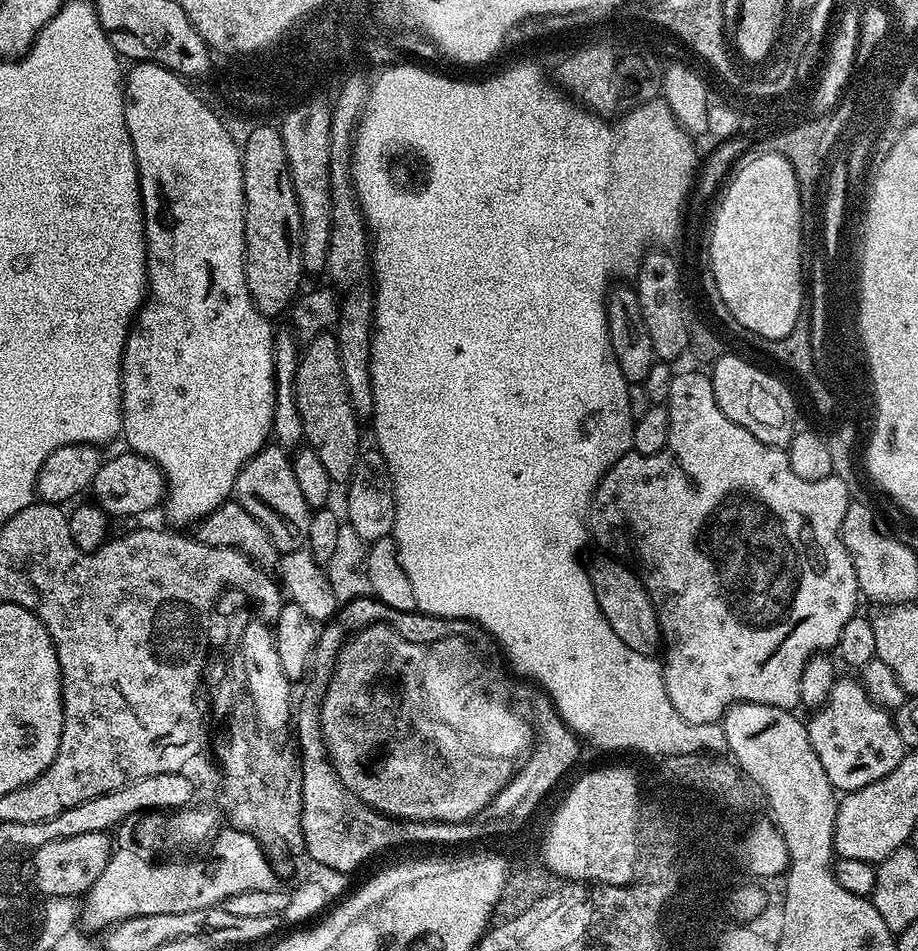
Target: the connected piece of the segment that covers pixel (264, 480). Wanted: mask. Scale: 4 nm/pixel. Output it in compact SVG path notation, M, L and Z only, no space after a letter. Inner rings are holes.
M265 446L261 452L254 454L250 462L242 468L236 479L234 489L235 503L243 506L274 538L277 553L303 549L308 543L310 522L314 509L302 498L302 490L298 486L298 478L294 478L292 456L279 446Z

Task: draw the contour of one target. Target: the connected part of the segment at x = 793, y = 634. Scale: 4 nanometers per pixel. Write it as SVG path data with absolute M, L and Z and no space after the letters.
M677 371L670 382L666 407L670 414L670 438L663 450L653 456L643 456L629 450L625 456L618 458L618 462L614 462L614 466L610 466L610 470L600 479L588 507L586 523L591 539L597 540L607 555L628 565L648 591L660 623L666 694L670 694L670 703L674 710L678 710L682 719L695 724L714 724L723 721L724 713L733 704L743 703L795 709L800 704L798 682L802 678L806 662L814 655L835 649L838 634L842 634L842 626L846 626L846 622L850 622L850 618L857 615L856 600L861 599L852 559L840 537L842 518L846 518L850 503L846 484L835 475L822 478L818 482L806 482L806 478L798 478L798 474L790 470L785 449L758 442L758 438L754 438L750 430L742 430L738 422L730 422L730 418L726 418L726 414L718 410L718 402L714 402L711 375Z

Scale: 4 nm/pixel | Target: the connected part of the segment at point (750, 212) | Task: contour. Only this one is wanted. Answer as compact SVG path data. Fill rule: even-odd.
M780 156L754 158L752 164L744 167L744 172L737 174L736 181L730 182L728 200L724 200L720 220L716 220L709 258L722 302L729 308L736 324L753 332L753 337L786 338L805 311L806 281L800 277L800 268L796 268L796 228L802 231L802 224L798 178L788 160L780 160Z

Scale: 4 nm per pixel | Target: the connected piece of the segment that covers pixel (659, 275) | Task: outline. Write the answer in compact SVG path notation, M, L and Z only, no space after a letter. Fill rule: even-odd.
M665 250L645 252L634 279L636 297L642 306L646 330L650 330L650 342L656 351L656 359L660 362L673 362L672 360L689 351L685 319L682 318L677 257Z

